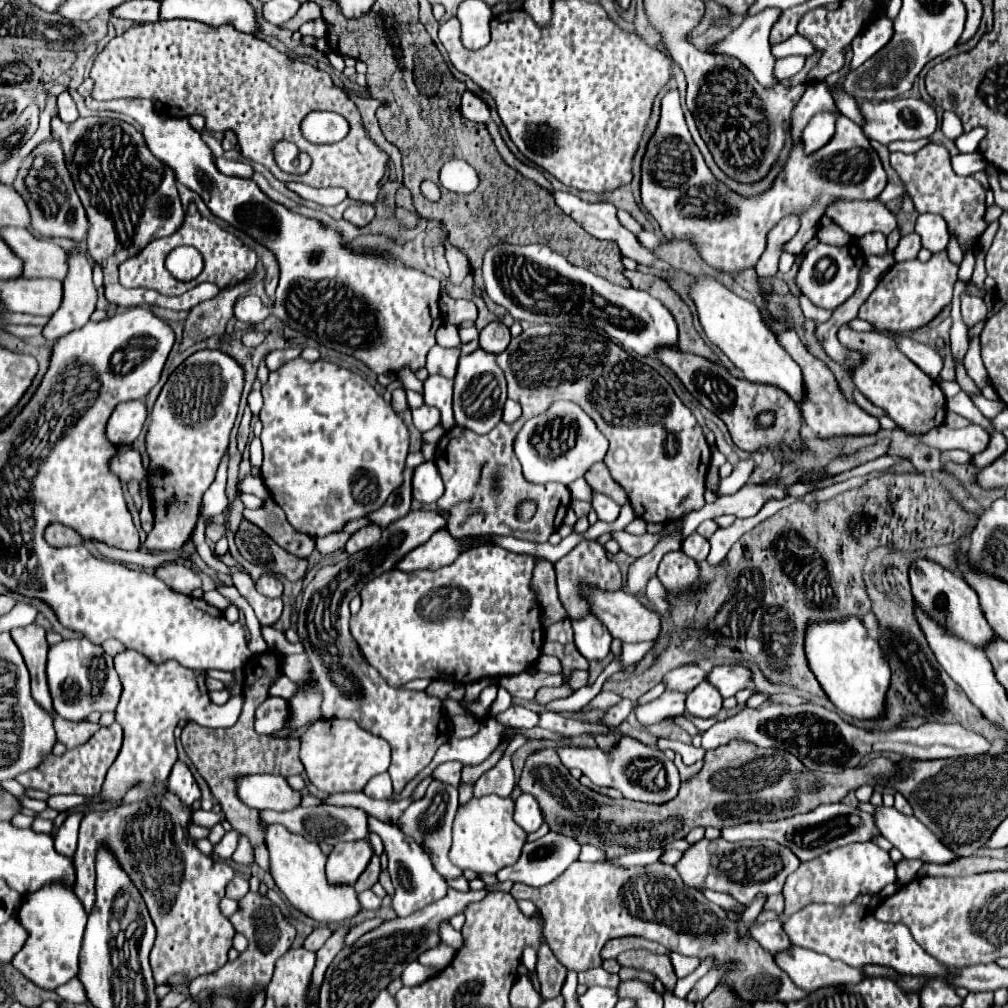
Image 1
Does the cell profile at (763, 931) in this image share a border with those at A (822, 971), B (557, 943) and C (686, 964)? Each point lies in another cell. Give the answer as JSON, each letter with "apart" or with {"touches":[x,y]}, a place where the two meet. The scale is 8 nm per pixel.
{"A":{"touches":[782,950]},"B":{"touches":[761,945]},"C":"apart"}

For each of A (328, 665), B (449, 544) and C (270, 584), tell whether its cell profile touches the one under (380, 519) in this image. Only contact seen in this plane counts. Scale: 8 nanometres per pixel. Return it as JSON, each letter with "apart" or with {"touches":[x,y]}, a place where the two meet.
{"A":{"touches":[395,521]},"B":"apart","C":"apart"}

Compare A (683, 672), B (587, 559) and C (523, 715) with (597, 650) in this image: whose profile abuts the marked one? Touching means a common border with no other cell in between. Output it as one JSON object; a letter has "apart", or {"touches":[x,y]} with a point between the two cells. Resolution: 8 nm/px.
{"A":"apart","B":{"touches":[580,617]},"C":"apart"}

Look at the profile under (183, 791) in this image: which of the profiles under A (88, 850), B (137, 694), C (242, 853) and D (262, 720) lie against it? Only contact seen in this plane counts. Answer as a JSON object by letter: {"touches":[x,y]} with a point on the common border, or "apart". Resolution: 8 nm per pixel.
{"A":{"touches":[179,797]},"B":{"touches":[171,770]},"C":"apart","D":"apart"}

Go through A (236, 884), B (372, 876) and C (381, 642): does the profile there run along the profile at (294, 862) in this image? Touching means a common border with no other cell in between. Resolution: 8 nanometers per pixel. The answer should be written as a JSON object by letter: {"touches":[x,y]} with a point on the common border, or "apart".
{"A":"apart","B":{"touches":[361,891]},"C":"apart"}

